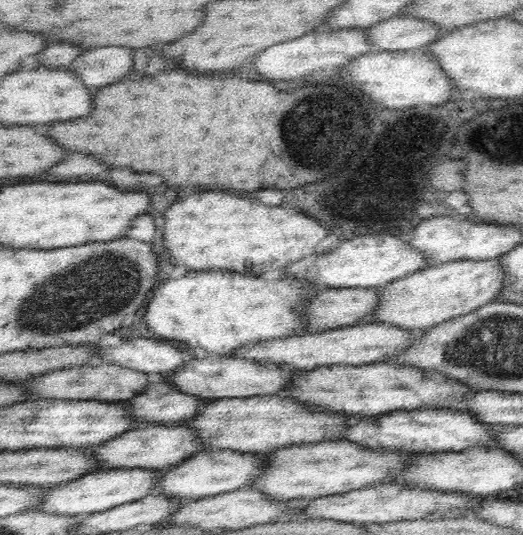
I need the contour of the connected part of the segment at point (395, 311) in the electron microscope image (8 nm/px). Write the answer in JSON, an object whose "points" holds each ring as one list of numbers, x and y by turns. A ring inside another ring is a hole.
{"points":[[458,260,429,265,416,273,400,277,384,287,376,288,381,302,377,311,364,323,394,325,409,331,428,331,445,321,472,313,496,301,504,289,506,272,500,260]]}

